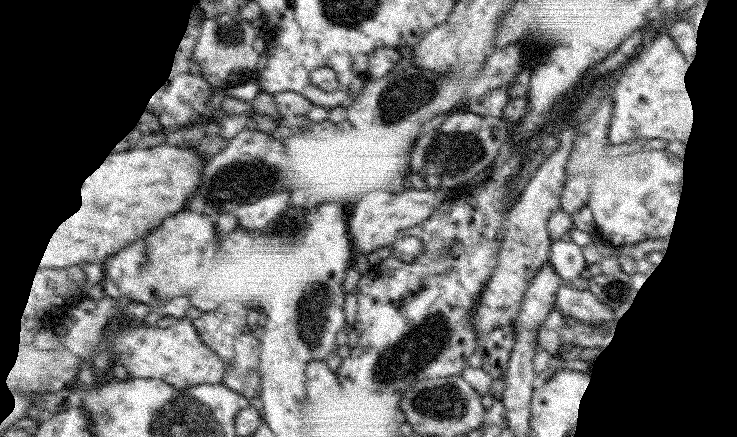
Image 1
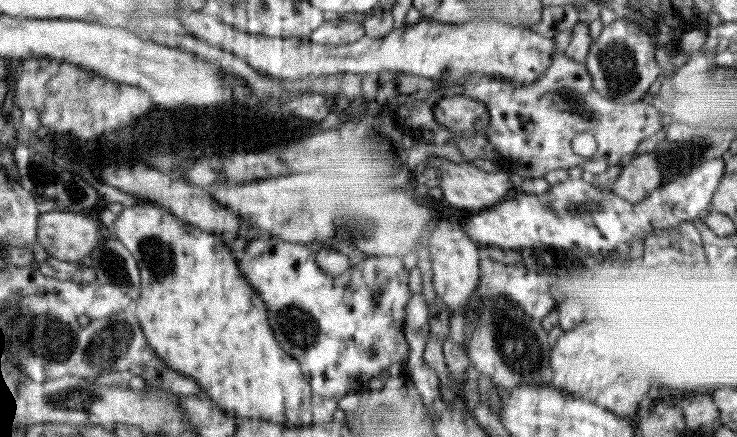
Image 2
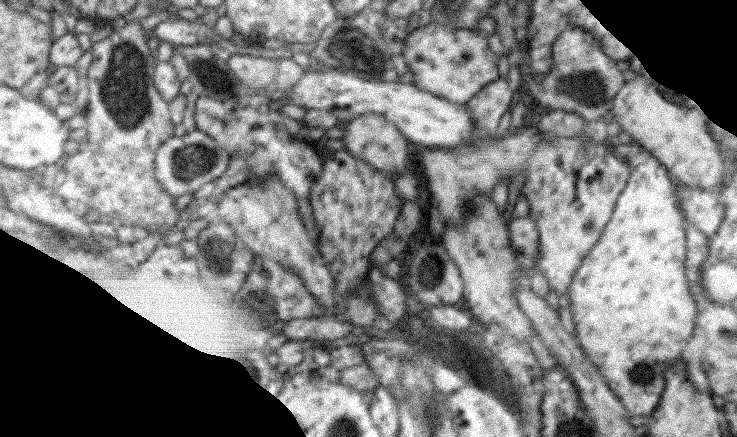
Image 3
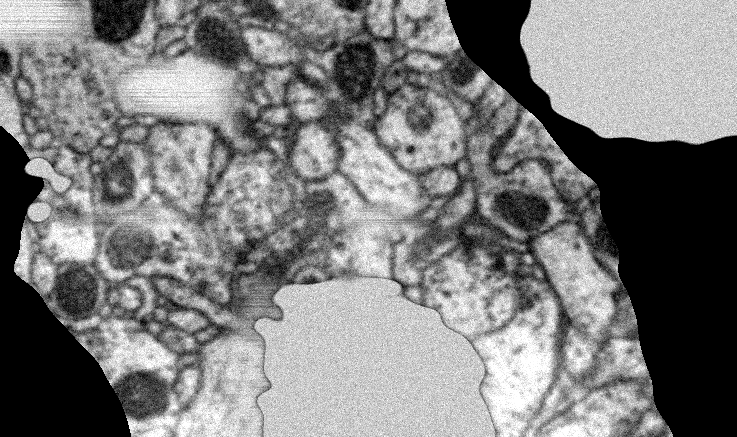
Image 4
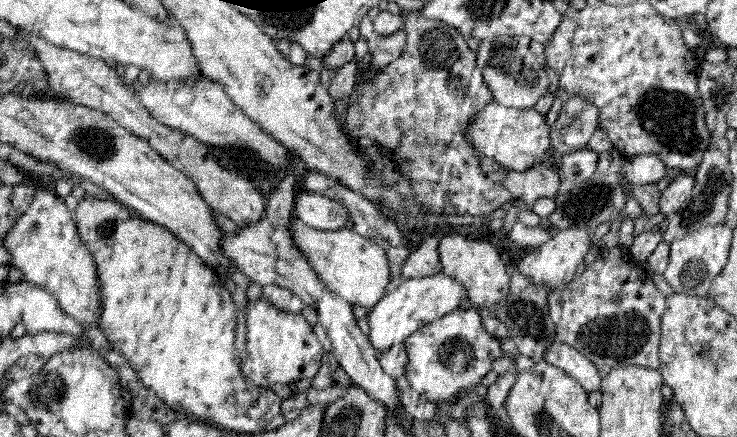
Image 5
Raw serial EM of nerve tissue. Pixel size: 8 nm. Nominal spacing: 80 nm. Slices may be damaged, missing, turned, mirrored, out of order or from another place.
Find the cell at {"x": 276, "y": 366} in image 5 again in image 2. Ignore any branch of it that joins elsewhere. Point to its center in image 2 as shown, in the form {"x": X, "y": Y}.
{"x": 328, "y": 326}

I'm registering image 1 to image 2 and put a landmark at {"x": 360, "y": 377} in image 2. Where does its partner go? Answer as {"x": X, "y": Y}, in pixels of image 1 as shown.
{"x": 273, "y": 33}

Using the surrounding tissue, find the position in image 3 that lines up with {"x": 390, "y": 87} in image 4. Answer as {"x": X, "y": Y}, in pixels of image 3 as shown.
{"x": 394, "y": 36}

